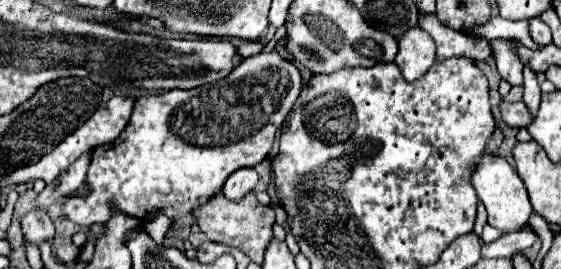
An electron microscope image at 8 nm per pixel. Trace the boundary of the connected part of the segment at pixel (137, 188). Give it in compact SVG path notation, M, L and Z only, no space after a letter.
M278 51L258 53L246 57L234 71L212 85L202 85L196 89L172 89L152 95L142 95L134 103L132 121L120 133L120 137L110 145L100 145L92 153L92 163L86 175L90 185L88 197L68 197L62 205L62 211L70 221L90 227L92 223L104 223L104 203L114 201L124 213L150 219L156 213L166 213L176 219L174 227L192 225L194 219L190 209L204 205L208 197L222 189L228 175L242 167L258 165L272 149L276 129L282 125L292 105L296 103L302 91L302 75L298 67L284 59Z

